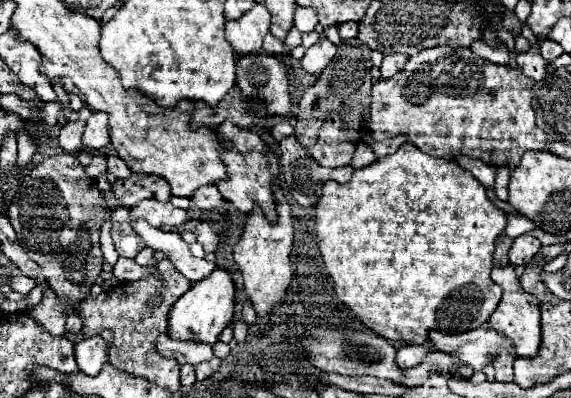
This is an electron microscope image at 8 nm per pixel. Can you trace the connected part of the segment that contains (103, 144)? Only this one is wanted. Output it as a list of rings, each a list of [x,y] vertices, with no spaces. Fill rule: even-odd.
[[[92,112],[88,118],[82,142],[90,150],[104,150],[110,144],[110,134],[108,134],[108,114],[104,112]]]

